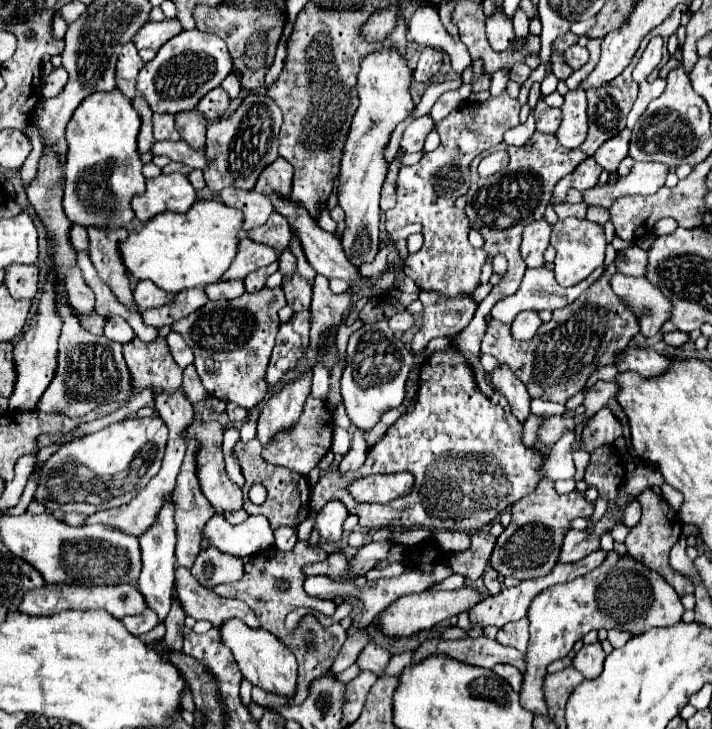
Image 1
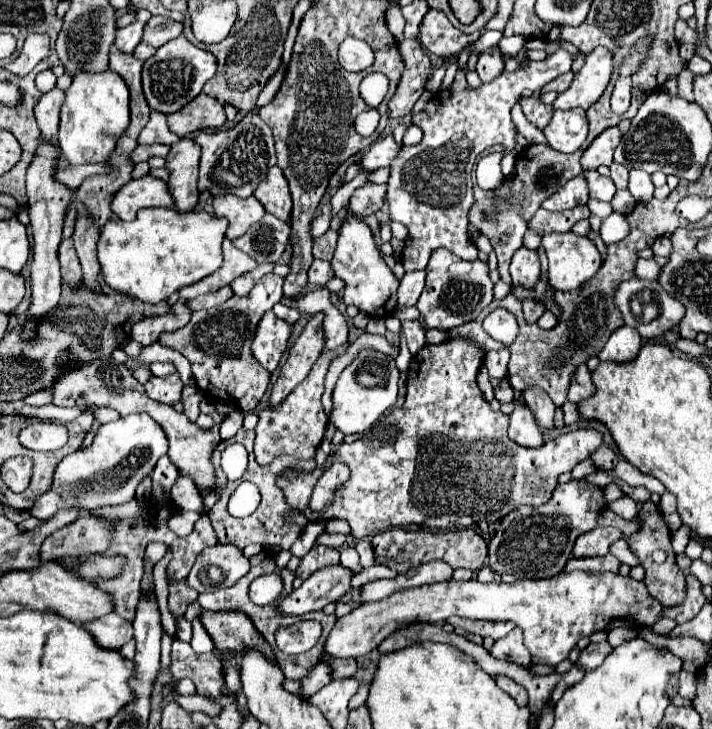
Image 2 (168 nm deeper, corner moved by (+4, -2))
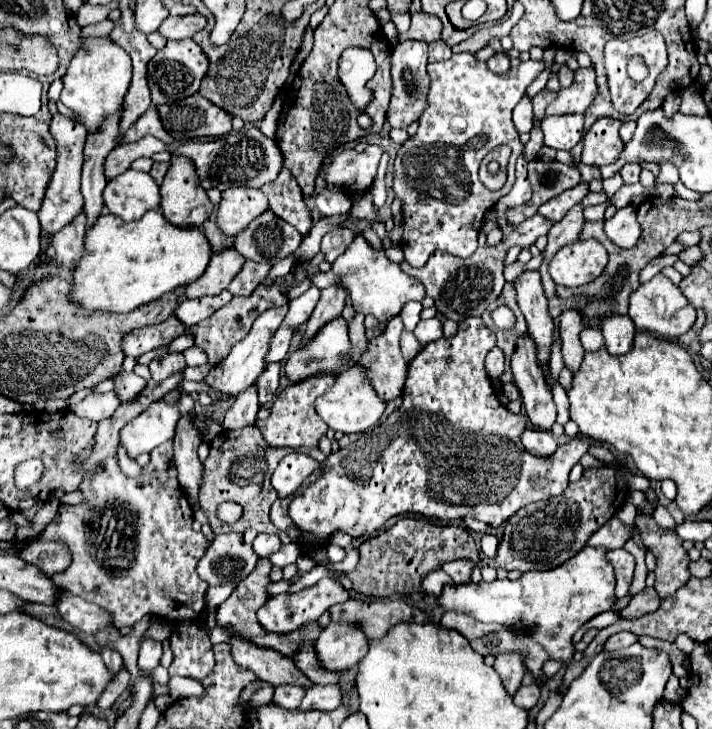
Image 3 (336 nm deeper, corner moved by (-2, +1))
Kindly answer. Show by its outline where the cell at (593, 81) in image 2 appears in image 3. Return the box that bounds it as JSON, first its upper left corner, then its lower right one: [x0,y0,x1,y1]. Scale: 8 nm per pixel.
[546,68,598,116]

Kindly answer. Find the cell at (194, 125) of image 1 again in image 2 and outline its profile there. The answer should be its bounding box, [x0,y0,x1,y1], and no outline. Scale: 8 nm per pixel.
[166,139,200,213]

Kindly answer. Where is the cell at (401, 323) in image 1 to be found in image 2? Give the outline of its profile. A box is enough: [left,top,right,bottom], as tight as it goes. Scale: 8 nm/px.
[402,321,426,355]

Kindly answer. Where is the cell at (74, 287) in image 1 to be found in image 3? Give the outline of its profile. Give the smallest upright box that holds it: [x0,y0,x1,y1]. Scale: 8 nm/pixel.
[52,214,86,270]

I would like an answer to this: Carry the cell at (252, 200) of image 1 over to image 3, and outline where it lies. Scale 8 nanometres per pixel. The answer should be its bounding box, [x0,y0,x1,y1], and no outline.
[216,188,268,238]

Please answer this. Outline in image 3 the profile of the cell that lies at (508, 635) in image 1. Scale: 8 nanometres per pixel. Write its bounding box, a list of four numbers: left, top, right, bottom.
[494,652,526,694]

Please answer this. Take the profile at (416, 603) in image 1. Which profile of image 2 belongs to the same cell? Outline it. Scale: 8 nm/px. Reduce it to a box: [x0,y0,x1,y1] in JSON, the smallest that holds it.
[324,571,662,665]

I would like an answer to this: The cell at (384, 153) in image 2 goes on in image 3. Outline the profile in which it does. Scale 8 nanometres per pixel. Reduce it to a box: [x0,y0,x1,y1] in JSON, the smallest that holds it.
[326,144,382,194]

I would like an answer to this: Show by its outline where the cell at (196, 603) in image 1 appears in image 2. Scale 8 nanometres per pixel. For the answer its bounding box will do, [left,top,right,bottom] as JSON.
[200,611,276,665]

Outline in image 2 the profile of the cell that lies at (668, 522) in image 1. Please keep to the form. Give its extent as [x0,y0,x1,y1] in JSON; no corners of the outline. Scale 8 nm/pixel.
[630,501,686,607]

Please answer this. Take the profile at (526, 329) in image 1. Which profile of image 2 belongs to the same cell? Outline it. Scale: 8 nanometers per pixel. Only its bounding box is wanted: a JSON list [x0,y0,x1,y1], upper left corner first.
[524,299,546,323]

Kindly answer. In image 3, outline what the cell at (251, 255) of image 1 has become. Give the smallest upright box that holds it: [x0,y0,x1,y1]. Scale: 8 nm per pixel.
[186,248,246,298]

